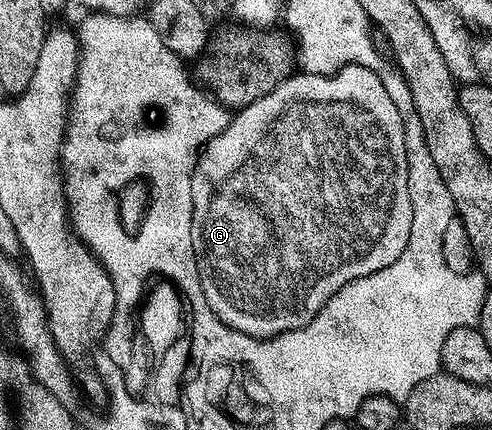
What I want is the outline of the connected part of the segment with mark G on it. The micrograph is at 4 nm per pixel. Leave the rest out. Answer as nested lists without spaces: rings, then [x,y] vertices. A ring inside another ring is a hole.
[[[351,63],[333,72],[332,75],[307,75],[304,73],[290,74],[282,79],[280,85],[271,93],[267,93],[263,97],[259,97],[259,101],[251,101],[251,105],[240,108],[230,118],[227,129],[223,129],[223,133],[219,133],[210,143],[202,147],[200,155],[197,157],[197,164],[193,170],[191,177],[191,205],[193,206],[193,258],[197,260],[197,268],[199,269],[199,277],[203,285],[203,293],[207,297],[207,305],[211,305],[213,314],[218,319],[222,319],[231,331],[238,331],[244,335],[250,335],[256,339],[271,339],[274,335],[281,335],[285,331],[294,331],[303,325],[307,325],[317,315],[317,310],[325,304],[335,293],[339,293],[339,289],[343,289],[343,285],[347,285],[351,281],[355,281],[359,277],[367,277],[371,273],[375,273],[379,269],[383,269],[387,265],[391,265],[391,261],[395,261],[399,257],[399,253],[403,253],[403,249],[407,245],[407,241],[411,237],[411,197],[407,193],[407,149],[405,148],[405,120],[399,117],[399,109],[395,109],[395,101],[391,101],[391,97],[387,93],[387,89],[383,89],[383,81],[379,81],[379,77],[375,77],[375,73],[371,69],[361,67],[358,63]]]

